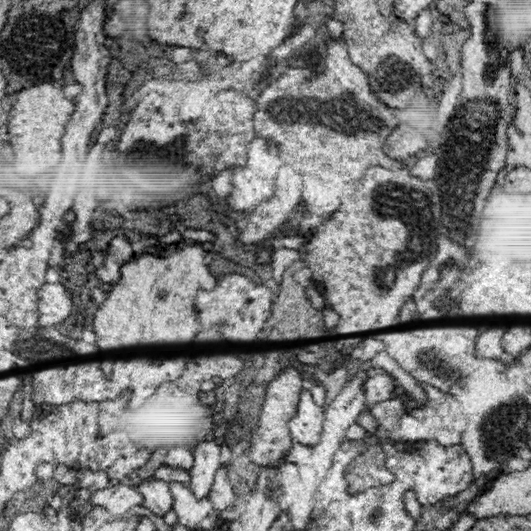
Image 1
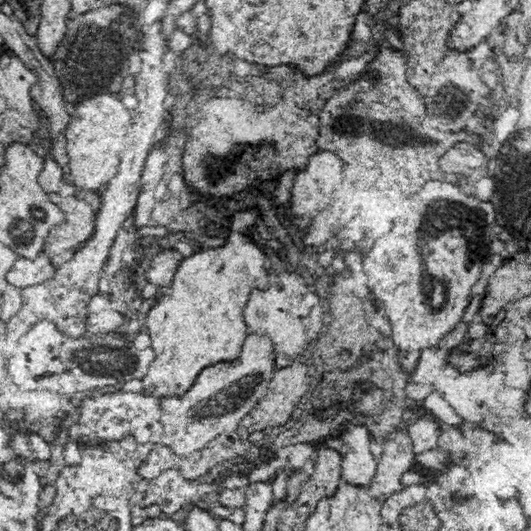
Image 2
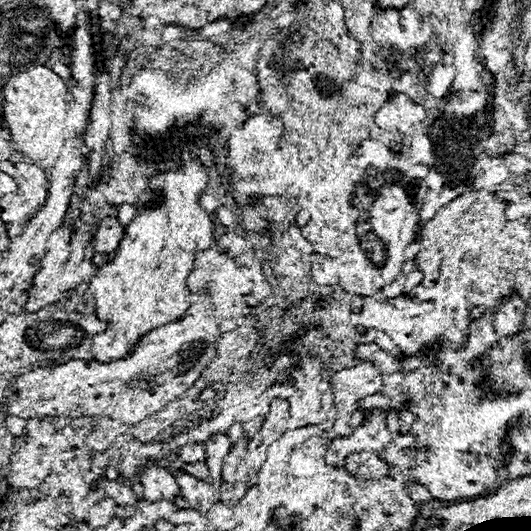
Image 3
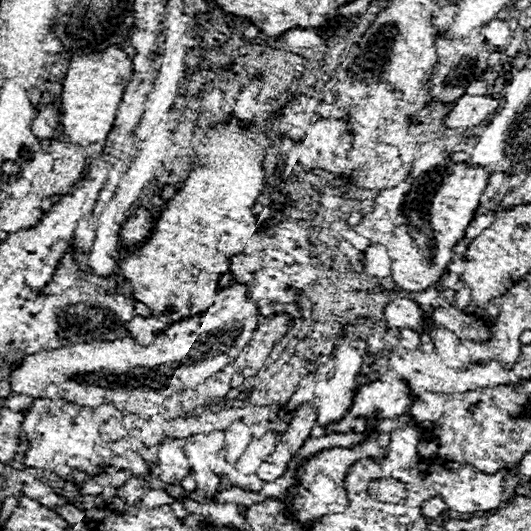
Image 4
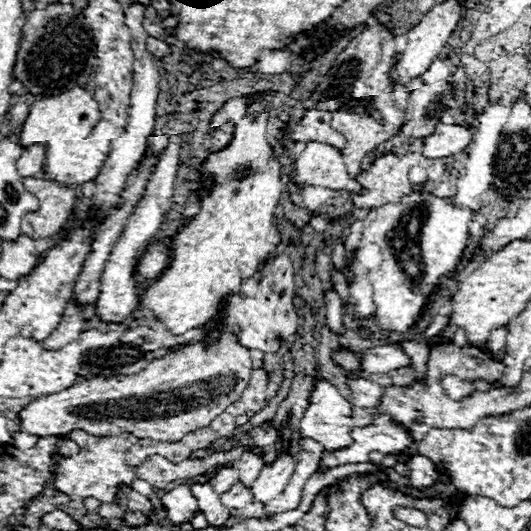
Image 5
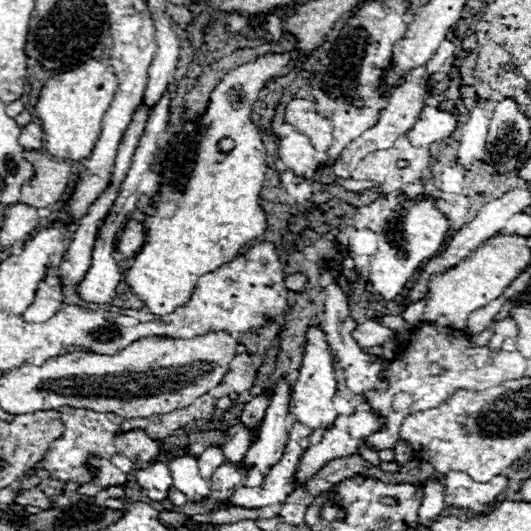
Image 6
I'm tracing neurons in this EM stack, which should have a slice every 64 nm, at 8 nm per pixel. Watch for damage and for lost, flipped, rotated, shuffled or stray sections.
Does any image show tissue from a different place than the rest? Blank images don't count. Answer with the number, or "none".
none

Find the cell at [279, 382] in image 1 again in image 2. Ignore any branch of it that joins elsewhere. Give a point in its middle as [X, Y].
[327, 474]

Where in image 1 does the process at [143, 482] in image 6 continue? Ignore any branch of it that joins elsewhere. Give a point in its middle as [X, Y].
[157, 497]

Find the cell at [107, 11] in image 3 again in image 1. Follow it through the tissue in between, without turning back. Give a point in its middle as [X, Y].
[115, 25]

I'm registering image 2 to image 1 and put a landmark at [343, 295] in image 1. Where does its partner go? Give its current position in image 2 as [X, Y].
[398, 316]

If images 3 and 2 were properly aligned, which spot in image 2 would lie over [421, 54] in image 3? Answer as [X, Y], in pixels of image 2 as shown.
[484, 96]

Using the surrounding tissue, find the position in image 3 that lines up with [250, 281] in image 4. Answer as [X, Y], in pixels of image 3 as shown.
[207, 302]

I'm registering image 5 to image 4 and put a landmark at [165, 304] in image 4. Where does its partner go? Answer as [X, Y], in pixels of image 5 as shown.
[188, 328]

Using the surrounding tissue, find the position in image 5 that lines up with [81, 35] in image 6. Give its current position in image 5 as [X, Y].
[66, 61]

